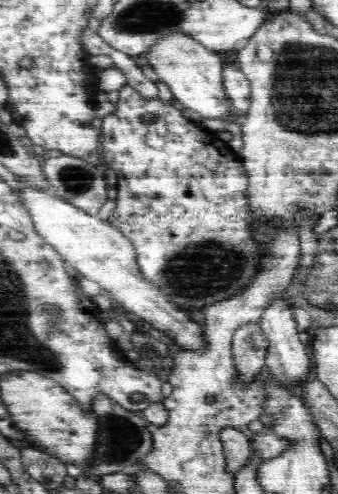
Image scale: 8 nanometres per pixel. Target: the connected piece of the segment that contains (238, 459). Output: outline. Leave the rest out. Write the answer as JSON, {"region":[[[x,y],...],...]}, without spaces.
{"region":[[[223,427],[219,433],[226,454],[226,469],[235,476],[237,471],[241,471],[241,467],[245,467],[251,459],[249,435],[248,432],[239,431],[234,427]]]}

